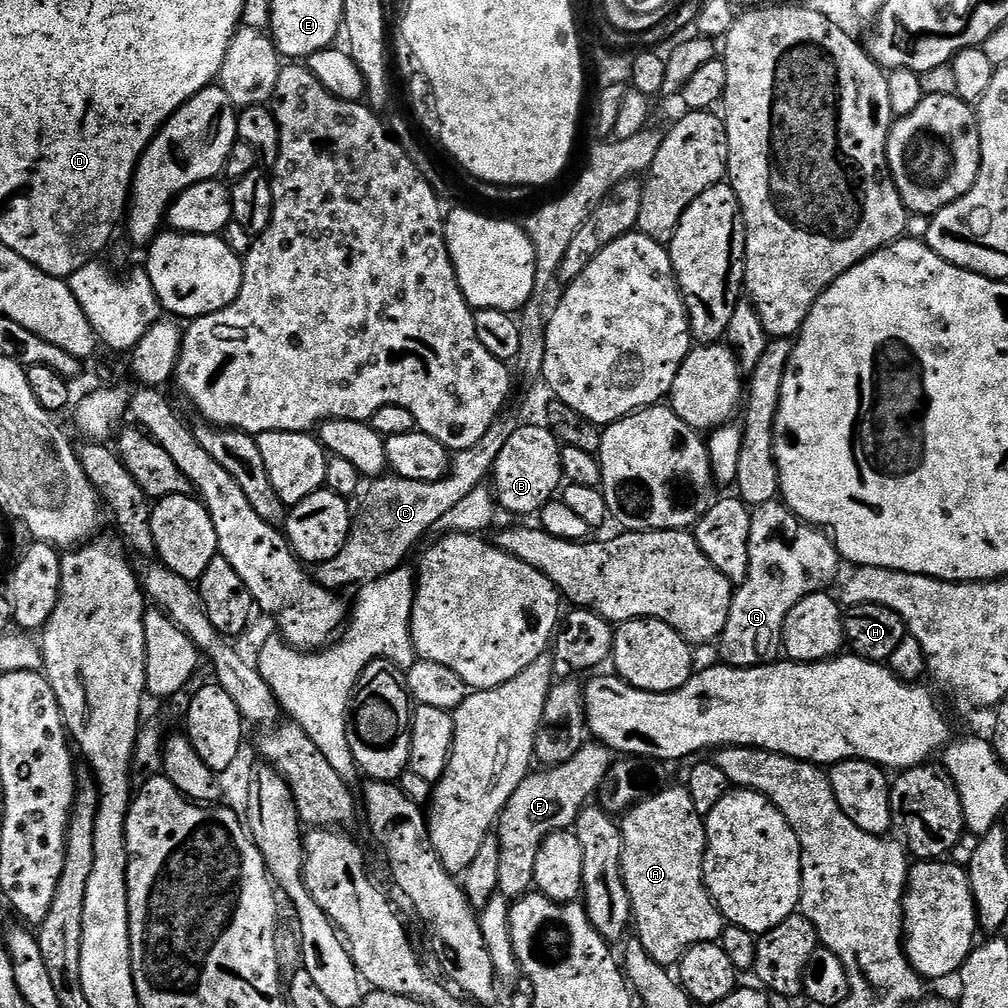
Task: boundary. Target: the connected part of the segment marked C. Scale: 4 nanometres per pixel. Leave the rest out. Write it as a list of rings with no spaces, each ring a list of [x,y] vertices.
[[[528,394],[518,404],[505,407],[504,411],[491,423],[482,438],[474,444],[455,453],[449,461],[448,475],[441,480],[406,479],[395,474],[385,474],[373,479],[361,495],[359,510],[353,515],[347,544],[332,559],[317,565],[314,578],[319,584],[335,592],[342,588],[359,587],[384,577],[394,569],[401,567],[406,556],[429,530],[433,531],[439,518],[455,505],[462,502],[471,490],[491,475],[498,454],[506,446],[507,439],[523,426],[545,426],[548,422],[547,397]]]

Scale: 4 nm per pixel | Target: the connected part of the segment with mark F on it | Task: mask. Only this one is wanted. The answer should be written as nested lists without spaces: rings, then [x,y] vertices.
[[[599,742],[584,745],[570,762],[545,767],[544,772],[533,771],[510,794],[510,802],[500,812],[498,821],[498,892],[505,898],[528,895],[534,888],[534,861],[546,838],[555,832],[569,831],[589,803],[588,795],[599,793],[600,785],[612,769],[614,756]]]

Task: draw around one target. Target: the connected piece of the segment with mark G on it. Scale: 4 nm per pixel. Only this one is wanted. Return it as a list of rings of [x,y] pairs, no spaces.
[[[779,499],[752,508],[751,514],[750,566],[744,581],[733,591],[730,618],[718,641],[723,663],[733,668],[769,663],[781,651],[786,614],[802,598],[831,589],[842,567],[831,535],[805,524]]]

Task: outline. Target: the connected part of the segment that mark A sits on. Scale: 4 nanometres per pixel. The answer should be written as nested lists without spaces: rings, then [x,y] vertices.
[[[687,787],[645,795],[623,813],[620,833],[624,839],[620,869],[632,903],[634,936],[646,954],[654,962],[676,966],[695,944],[719,941],[726,921],[704,884],[706,820],[694,810]]]

